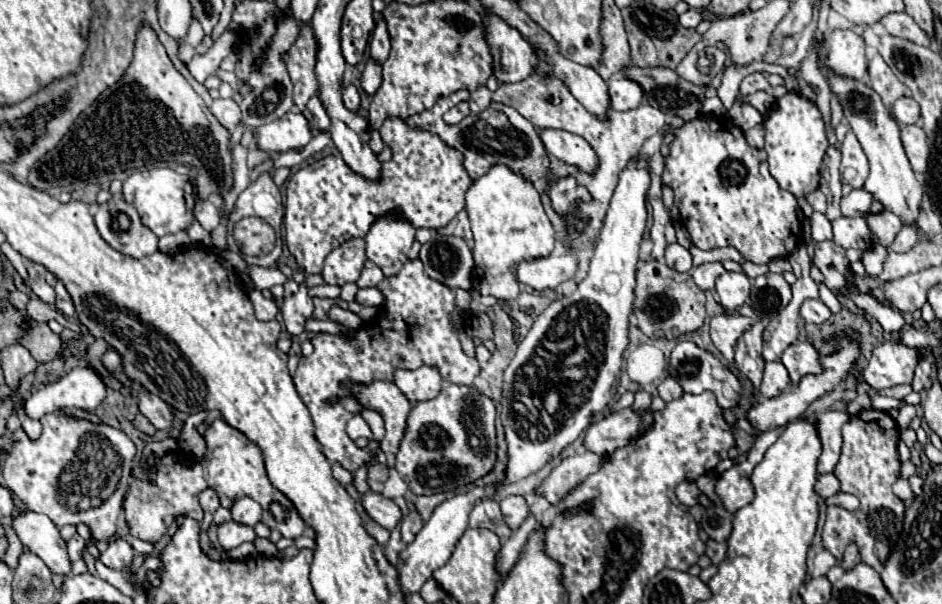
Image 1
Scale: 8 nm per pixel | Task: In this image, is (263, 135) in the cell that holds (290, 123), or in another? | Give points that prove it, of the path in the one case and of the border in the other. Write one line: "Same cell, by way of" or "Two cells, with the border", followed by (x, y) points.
Same cell, by way of (277, 133)

